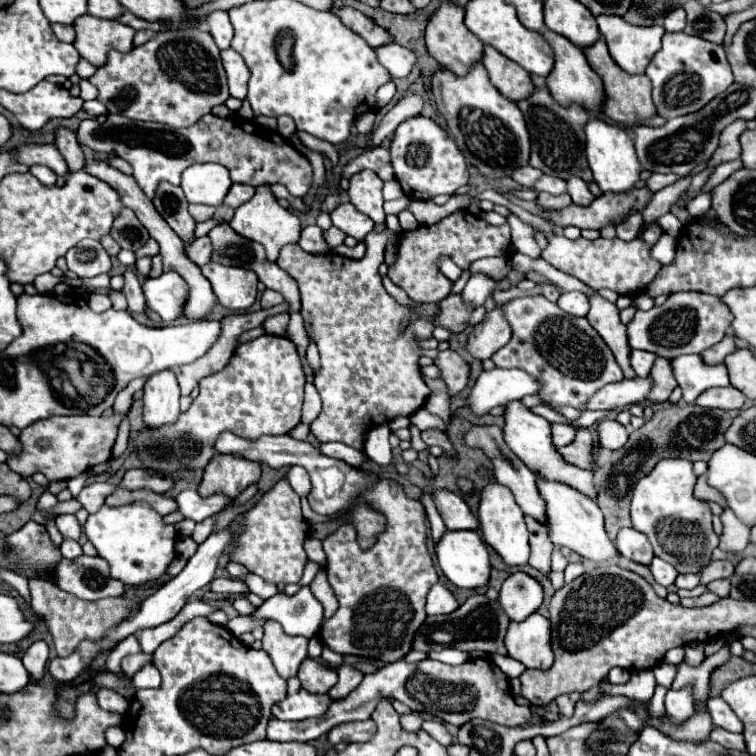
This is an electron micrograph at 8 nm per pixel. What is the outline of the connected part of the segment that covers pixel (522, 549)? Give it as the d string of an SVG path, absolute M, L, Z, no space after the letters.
M487 483L479 493L477 503L477 519L481 523L483 541L491 545L507 565L523 565L529 559L529 543L527 543L527 525L523 521L523 511L515 503L511 491L501 483Z

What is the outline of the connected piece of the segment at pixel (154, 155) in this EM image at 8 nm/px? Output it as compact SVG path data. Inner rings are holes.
M209 113L203 119L199 119L199 123L193 123L191 127L179 127L179 129L167 127L163 123L151 123L151 121L135 123L133 119L127 119L123 115L109 115L103 125L101 123L97 125L97 119L83 119L77 129L77 141L79 141L79 145L85 145L93 151L107 153L107 155L113 153L113 155L125 159L133 167L133 177L149 199L153 197L155 187L161 179L165 179L173 185L179 185L179 177L181 177L183 169L187 169L193 163L207 163L207 161L221 163L223 167L227 167L233 183L243 183L243 185L251 185L251 187L259 187L263 183L271 183L271 185L283 183L289 189L289 193L295 197L305 197L313 185L313 167L305 155L301 155L293 145L289 147L287 141L279 133L273 133L271 129L265 129L261 125L257 127L253 121L239 121L233 117L221 119L221 117L215 117Z

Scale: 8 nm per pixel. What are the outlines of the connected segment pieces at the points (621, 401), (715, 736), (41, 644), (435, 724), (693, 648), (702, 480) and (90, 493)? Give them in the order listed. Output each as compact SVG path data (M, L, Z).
M647 375L647 379L621 379L599 389L587 403L587 409L623 409L631 403L643 403L649 393L651 375Z
M713 727L709 739L721 743L721 745L727 747L727 749L745 751L745 741L743 741L743 735L741 735L741 733L729 733L729 731L723 731L723 729L719 729L719 727Z
M35 641L23 655L23 665L35 679L43 677L47 661L49 661L49 645L45 641Z
M423 721L423 731L427 731L433 739L437 739L441 745L451 745L451 741L453 741L453 737L451 737L451 733L445 729L445 725L443 723L439 723L439 721Z
M689 643L685 645L685 661L693 667L699 667L699 663L704 661L704 648L703 643Z
M701 475L701 477L697 479L695 497L705 499L705 501L715 501L715 503L719 503L723 509L727 509L727 503L723 503L723 499L719 499L719 491L715 491L715 489L707 483L707 477L705 477L705 475Z
M91 483L85 485L81 489L81 493L77 495L77 499L81 501L81 505L89 511L89 513L97 513L99 507L103 505L105 497L111 495L113 491L117 491L119 485L111 485L111 483Z

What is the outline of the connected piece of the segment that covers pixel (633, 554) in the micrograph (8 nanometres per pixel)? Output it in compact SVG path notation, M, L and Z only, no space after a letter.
M623 527L615 539L615 545L623 557L643 565L649 565L655 557L647 537L641 535L641 531L635 531L633 527Z

